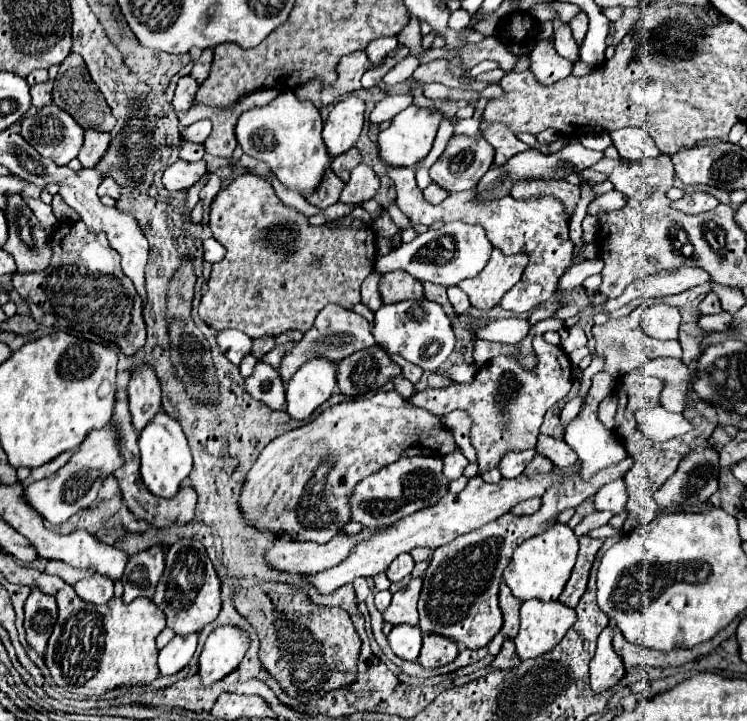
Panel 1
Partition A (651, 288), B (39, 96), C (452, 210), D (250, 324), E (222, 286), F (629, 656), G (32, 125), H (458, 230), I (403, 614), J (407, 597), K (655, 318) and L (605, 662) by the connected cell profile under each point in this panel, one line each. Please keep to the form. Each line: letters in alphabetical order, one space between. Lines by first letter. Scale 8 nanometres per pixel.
A
B
C
D E
F
G
H
I J
K
L

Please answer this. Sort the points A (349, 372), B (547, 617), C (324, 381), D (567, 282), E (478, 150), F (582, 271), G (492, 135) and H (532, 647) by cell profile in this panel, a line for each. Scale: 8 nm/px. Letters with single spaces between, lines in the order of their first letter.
A
B H
C
D F
E
G

